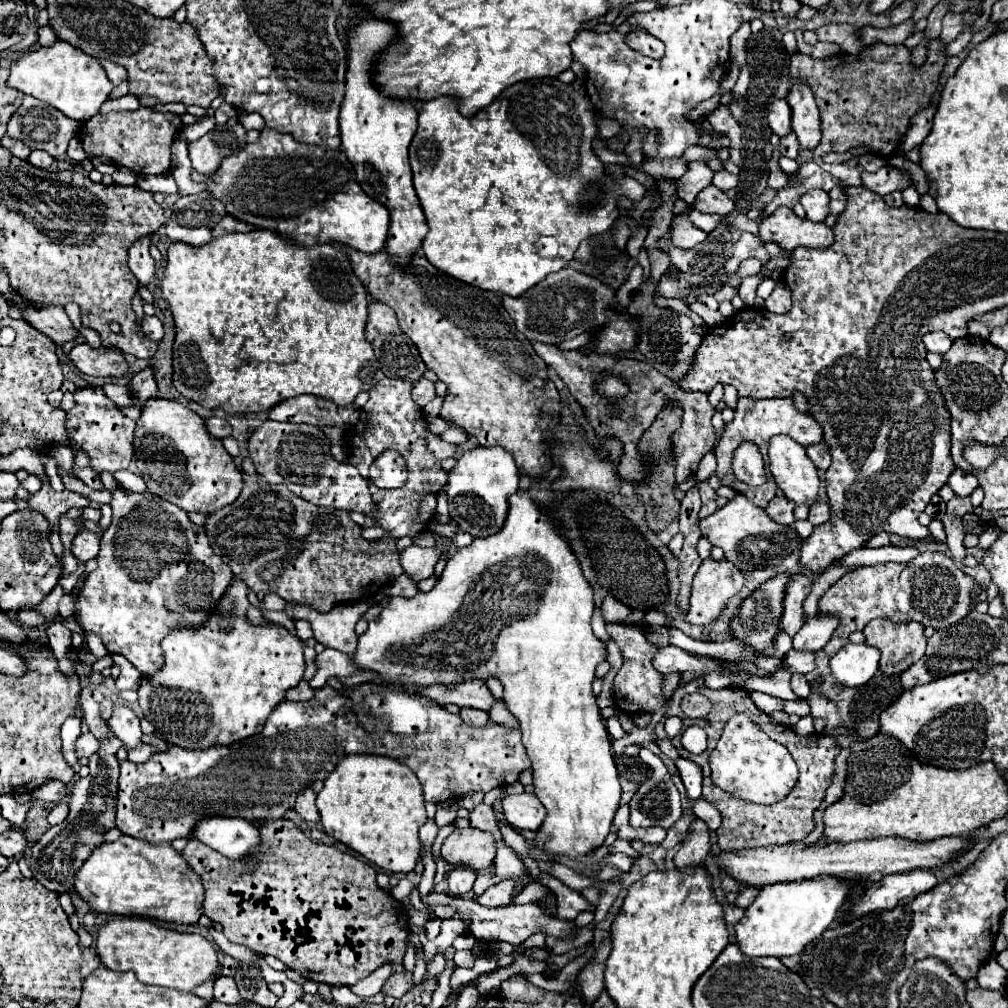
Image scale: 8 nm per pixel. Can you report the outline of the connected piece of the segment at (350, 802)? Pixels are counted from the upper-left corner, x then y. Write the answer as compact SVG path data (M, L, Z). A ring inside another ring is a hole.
M346 755L324 781L316 807L324 831L392 873L410 873L418 861L418 829L428 821L418 777L382 755Z

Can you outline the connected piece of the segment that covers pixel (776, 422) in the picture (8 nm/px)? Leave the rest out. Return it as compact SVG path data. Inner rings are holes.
M742 397L738 399L736 403L736 411L734 411L734 419L730 423L724 425L724 431L722 431L722 437L714 449L714 455L718 459L718 467L716 467L716 475L718 479L722 481L722 485L726 487L732 487L736 489L738 493L746 495L750 501L754 501L758 507L766 507L766 503L776 495L776 479L768 473L768 483L764 483L761 486L750 486L742 481L738 481L734 477L734 473L730 471L730 455L734 451L734 447L738 447L738 443L742 443L744 439L752 439L754 443L758 443L762 455L766 457L768 455L768 443L774 435L788 435L792 437L794 441L798 441L800 445L812 445L812 443L820 443L822 441L822 429L818 427L818 423L814 421L812 415L804 415L800 413L792 399L786 397L786 399L750 399L750 397Z

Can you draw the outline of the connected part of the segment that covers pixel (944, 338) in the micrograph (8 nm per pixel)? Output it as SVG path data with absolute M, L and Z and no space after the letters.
M936 331L936 333L928 333L928 335L924 337L924 345L926 345L926 349L928 349L928 351L944 355L944 353L952 347L952 339L950 339L948 335L944 335L944 333Z

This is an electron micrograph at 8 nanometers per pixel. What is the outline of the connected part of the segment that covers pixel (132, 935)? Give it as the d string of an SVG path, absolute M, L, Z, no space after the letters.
M114 919L98 929L98 957L104 967L114 971L134 971L142 983L162 985L178 991L194 991L218 977L218 953L212 943L198 933L178 933L162 929L144 919Z

